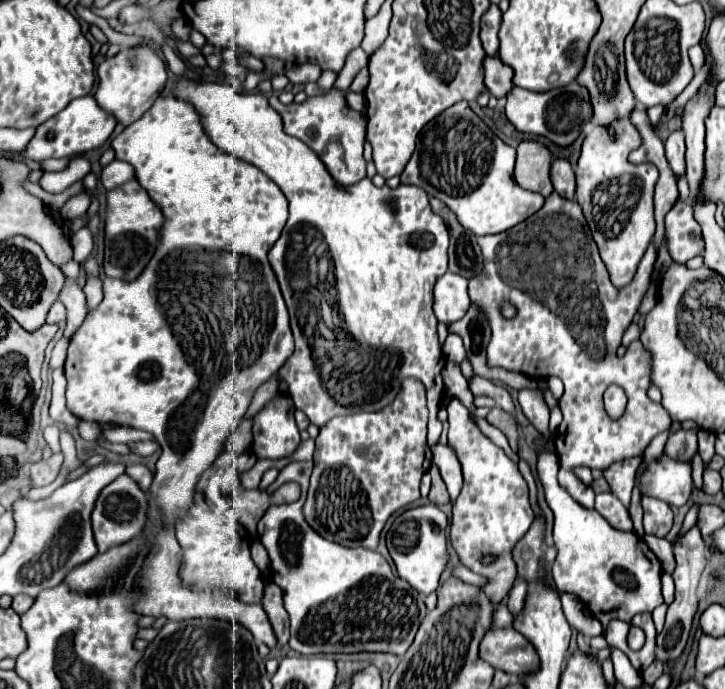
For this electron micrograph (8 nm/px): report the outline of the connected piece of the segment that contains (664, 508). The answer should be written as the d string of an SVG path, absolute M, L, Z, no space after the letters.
M643 498L643 526L645 526L645 534L653 534L659 538L665 538L673 526L673 512L671 508L657 500L657 498Z

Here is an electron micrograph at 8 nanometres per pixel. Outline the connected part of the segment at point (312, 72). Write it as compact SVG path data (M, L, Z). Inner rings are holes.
M303 64L303 66L293 66L291 70L285 72L289 82L293 84L307 84L307 82L317 82L321 76L321 68L317 64Z

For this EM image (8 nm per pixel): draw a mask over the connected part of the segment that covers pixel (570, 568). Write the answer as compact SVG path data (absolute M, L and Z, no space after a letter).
M553 454L539 456L539 478L545 488L545 498L555 512L553 538L559 550L553 562L553 580L559 592L573 592L601 620L603 626L609 620L629 620L639 612L651 612L663 604L661 596L661 562L647 548L647 544L635 532L619 532L597 514L597 510L585 510L561 490L557 482L559 462Z

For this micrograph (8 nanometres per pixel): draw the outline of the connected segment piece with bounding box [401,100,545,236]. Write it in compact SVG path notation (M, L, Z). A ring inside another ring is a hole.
M461 100L421 130L417 148L401 174L401 182L421 186L429 196L445 202L463 228L475 236L485 236L513 228L535 214L545 202L539 194L517 186L513 166L515 148L497 138L469 104Z

